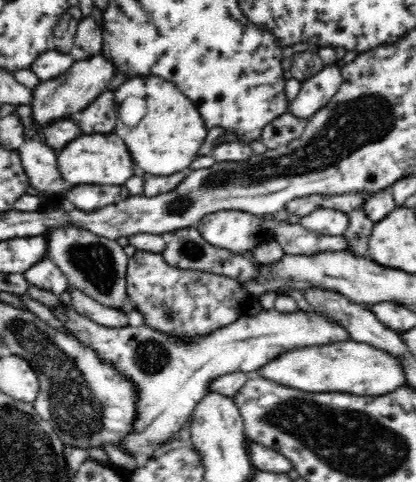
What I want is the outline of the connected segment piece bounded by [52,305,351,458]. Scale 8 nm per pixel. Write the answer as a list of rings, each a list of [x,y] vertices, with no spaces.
[[[60,305],[52,311],[80,341],[96,351],[98,357],[134,381],[138,391],[136,420],[132,432],[122,440],[122,451],[134,458],[139,454],[154,458],[158,447],[178,438],[178,431],[188,422],[196,405],[209,392],[209,384],[218,376],[230,372],[249,374],[284,352],[351,339],[343,325],[329,321],[321,313],[301,310],[284,314],[276,309],[262,309],[256,315],[241,316],[236,322],[190,342],[166,336],[166,333],[141,323],[106,328],[80,315],[72,305]]]

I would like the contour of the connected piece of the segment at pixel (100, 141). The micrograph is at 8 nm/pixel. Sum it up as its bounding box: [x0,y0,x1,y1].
[57,132,136,187]

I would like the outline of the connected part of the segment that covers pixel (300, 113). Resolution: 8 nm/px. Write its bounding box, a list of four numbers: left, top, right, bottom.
[289,63,342,118]

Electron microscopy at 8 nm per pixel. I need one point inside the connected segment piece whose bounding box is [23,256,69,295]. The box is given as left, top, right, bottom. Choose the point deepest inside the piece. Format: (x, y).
(45, 275)

